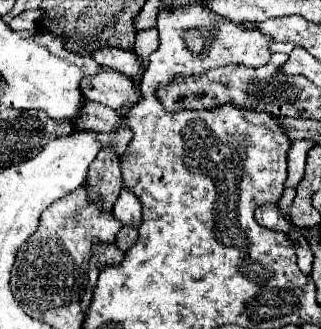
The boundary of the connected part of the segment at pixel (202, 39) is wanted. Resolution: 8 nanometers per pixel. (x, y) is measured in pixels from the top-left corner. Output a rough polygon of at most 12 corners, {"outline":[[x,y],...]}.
{"outline":[[188,30],[184,42],[192,52],[204,50],[206,32]]}

